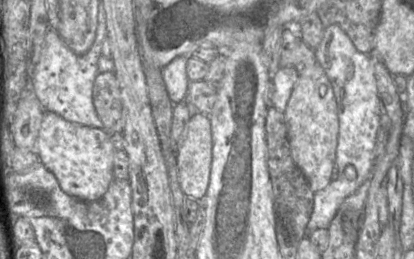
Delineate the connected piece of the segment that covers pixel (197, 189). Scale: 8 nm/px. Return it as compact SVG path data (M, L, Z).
M193 111L191 118L182 133L182 141L175 150L178 181L186 197L202 200L207 192L211 165L212 165L213 140L211 132L211 121L207 115Z

